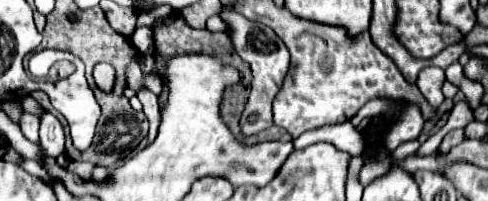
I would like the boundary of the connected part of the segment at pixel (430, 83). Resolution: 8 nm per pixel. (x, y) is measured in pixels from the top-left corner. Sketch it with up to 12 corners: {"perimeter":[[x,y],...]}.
{"perimeter":[[426,67],[418,89],[432,107],[444,101],[444,69]]}

